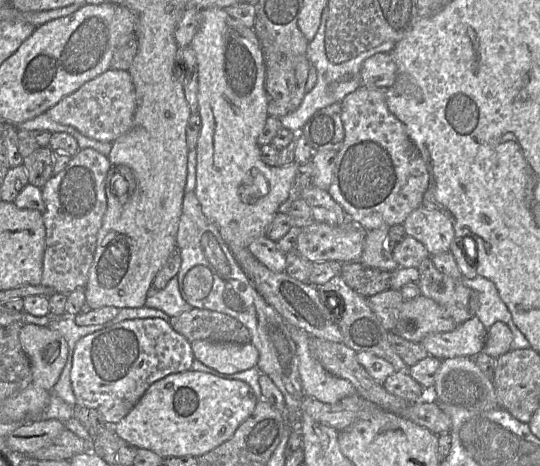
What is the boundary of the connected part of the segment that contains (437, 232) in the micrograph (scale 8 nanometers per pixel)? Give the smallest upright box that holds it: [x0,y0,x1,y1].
[403,206,455,256]

